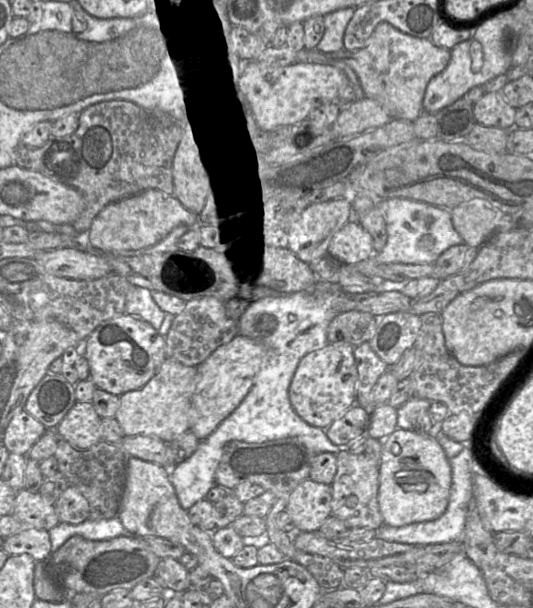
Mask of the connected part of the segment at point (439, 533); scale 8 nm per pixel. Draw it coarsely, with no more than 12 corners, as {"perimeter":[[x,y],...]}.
{"perimeter":[[469,442],[449,459],[452,486],[436,519],[383,524],[376,538],[426,546],[458,541],[473,497]]}

